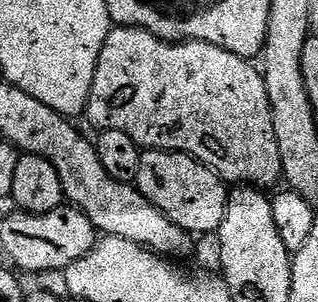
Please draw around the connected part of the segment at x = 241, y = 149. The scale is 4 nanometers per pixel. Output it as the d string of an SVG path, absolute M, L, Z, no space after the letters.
M113 26L111 33L106 37L106 45L98 57L98 69L94 73L94 85L90 85L90 101L86 119L96 126L97 132L117 131L126 133L126 137L134 137L134 141L142 149L149 151L180 151L191 159L204 163L211 171L215 171L225 184L251 185L261 189L275 188L282 179L282 153L278 153L278 137L274 137L274 117L270 113L270 97L266 97L266 85L263 74L252 68L253 64L247 59L238 57L218 45L209 43L170 43L166 39L159 39L141 27Z

